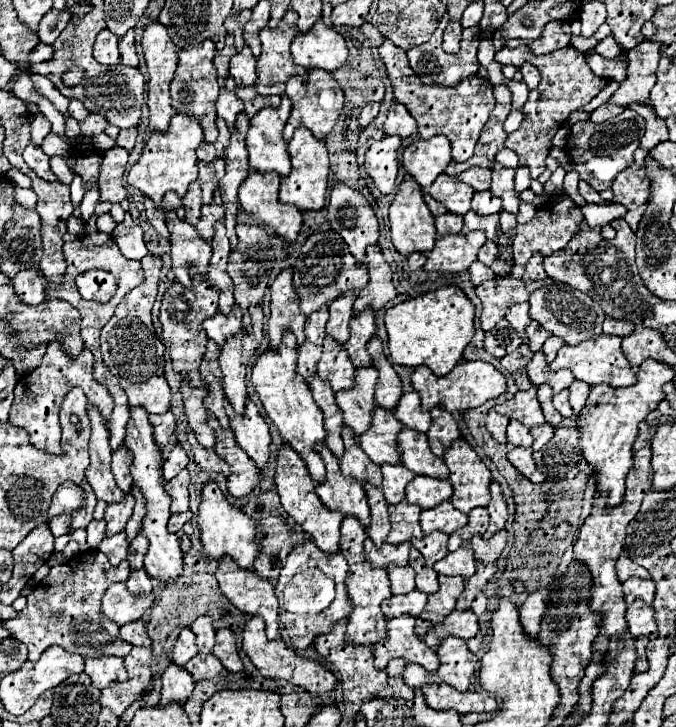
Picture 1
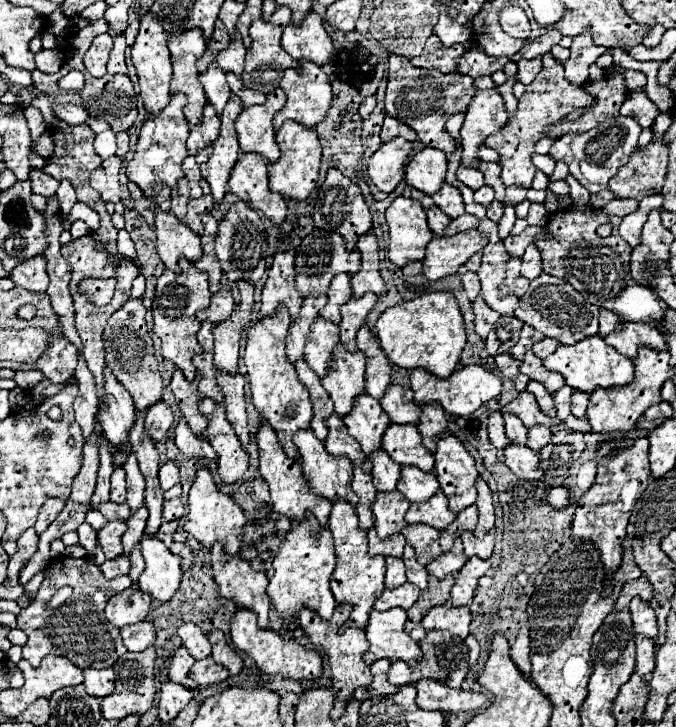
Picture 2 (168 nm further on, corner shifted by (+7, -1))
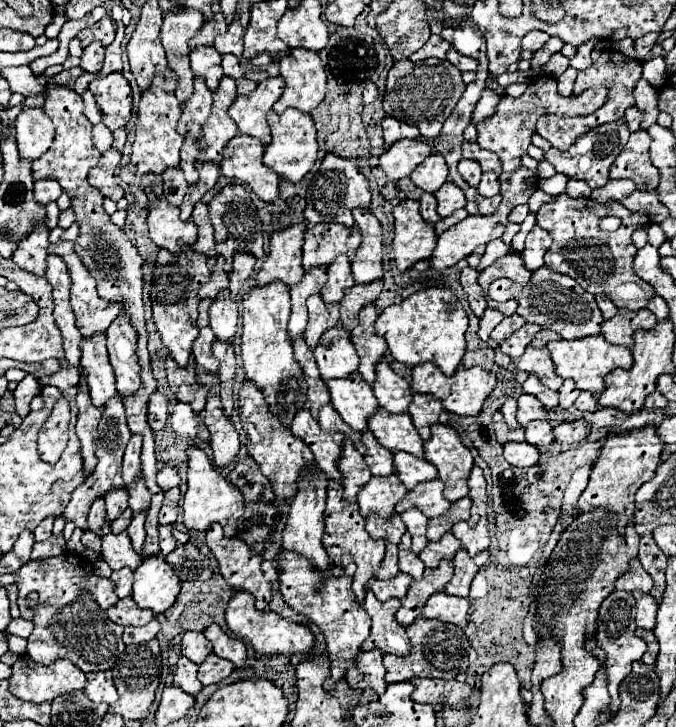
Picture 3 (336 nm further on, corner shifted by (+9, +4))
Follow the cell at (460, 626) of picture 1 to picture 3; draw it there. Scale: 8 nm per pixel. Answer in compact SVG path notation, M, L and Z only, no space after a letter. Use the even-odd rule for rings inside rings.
M434 593L422 611L424 619L438 619L444 623L458 625L460 629L466 629L468 625L468 599L462 597L450 597L446 593Z

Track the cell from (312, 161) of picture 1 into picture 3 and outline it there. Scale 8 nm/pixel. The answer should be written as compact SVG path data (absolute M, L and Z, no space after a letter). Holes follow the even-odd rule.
M288 109L282 115L276 115L274 111L270 111L268 125L272 129L272 141L270 145L266 145L264 165L276 171L286 181L292 181L292 183L302 181L304 175L312 169L314 161L318 159L318 141L316 141L316 127L312 117L298 109Z

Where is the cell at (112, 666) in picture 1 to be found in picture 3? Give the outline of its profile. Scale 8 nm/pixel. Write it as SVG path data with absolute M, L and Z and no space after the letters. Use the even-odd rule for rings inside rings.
M92 671L86 677L88 683L84 687L84 693L88 695L90 701L108 703L108 705L118 701L118 691L112 681L112 671Z

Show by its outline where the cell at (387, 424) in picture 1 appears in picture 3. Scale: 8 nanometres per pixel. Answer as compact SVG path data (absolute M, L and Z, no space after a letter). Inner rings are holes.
M356 373L346 379L332 379L328 385L332 405L340 417L358 433L368 431L368 417L378 411L372 387Z

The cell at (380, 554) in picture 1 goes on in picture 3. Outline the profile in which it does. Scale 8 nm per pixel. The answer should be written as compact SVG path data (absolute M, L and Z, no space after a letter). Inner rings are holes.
M396 515L394 519L378 519L378 517L370 517L366 519L366 531L370 533L372 539L384 539L388 543L400 543L402 535L406 533L406 527L400 519L400 515Z

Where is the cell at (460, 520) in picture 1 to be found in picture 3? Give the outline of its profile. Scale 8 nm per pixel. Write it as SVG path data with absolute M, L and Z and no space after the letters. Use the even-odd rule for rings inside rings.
M432 479L432 481L426 481L422 485L418 485L414 491L408 491L406 499L402 503L398 503L396 513L402 513L406 509L416 507L428 519L432 519L432 517L448 513L450 505L452 503L448 499L444 499L444 495L442 495L442 481L440 479Z

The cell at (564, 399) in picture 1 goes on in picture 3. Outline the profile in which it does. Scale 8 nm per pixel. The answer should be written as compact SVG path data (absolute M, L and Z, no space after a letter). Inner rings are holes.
M566 379L564 385L558 389L558 393L560 393L560 407L562 407L562 409L568 409L568 407L572 407L574 401L578 399L580 389L576 389L576 385L574 385L572 379Z

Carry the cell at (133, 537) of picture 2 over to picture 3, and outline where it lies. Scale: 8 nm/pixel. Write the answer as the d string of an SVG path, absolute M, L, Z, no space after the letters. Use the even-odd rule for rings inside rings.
M142 477L138 479L138 483L134 483L134 487L128 489L128 495L130 495L128 505L130 505L134 515L138 515L138 513L142 513L142 511L146 511L150 507L150 491L144 485Z

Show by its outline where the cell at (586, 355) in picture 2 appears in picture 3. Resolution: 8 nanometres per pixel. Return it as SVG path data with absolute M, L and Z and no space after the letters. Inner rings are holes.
M594 335L594 337L582 337L582 339L574 339L574 341L566 341L566 339L558 339L558 341L550 341L546 345L550 349L556 373L562 379L574 379L576 387L580 391L590 391L596 395L602 393L604 389L604 377L614 371L614 369L630 369L632 367L632 353L628 347L620 347L620 345L612 345L608 343L602 335Z

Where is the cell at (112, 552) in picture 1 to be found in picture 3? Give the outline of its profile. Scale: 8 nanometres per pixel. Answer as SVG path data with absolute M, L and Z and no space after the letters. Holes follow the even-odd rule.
M122 567L120 571L114 571L110 575L110 579L116 583L116 593L118 593L120 599L132 593L132 581L134 579L132 579L132 569L130 567Z

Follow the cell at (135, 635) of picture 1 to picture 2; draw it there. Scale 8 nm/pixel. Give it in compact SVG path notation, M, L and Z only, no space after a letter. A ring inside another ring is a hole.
M150 620L124 626L122 630L122 640L128 650L144 650L154 644L154 624Z

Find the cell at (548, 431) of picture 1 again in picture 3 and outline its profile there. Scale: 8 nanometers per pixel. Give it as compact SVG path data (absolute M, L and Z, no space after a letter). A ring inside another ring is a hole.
M532 421L524 427L526 431L526 441L534 447L544 447L550 445L554 435L552 435L552 425L548 421Z

